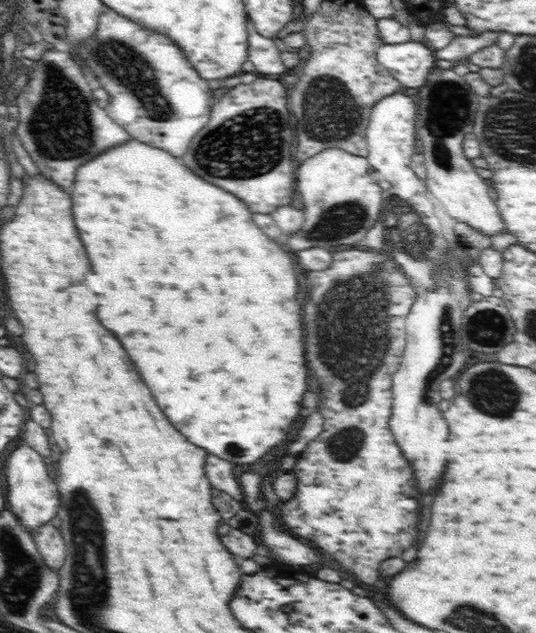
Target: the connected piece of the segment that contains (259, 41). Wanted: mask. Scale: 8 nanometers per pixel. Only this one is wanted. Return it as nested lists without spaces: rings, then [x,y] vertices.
[[[248,25],[248,43],[249,48],[247,48],[247,52],[249,52],[249,62],[253,62],[255,64],[255,70],[257,72],[261,72],[261,74],[273,74],[273,76],[277,76],[277,74],[288,74],[296,73],[296,70],[287,70],[285,67],[285,63],[283,63],[282,55],[277,46],[275,45],[275,41],[272,38],[265,38],[265,35],[261,35],[254,29],[254,25]]]

